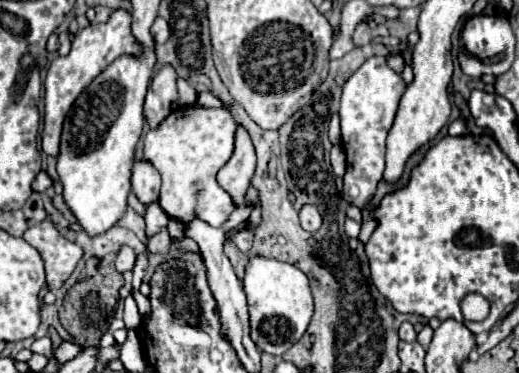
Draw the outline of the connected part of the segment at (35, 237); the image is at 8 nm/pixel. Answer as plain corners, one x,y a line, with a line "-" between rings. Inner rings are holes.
49,220
29,228
23,234
23,240
27,240
41,252
49,290
59,288
71,276
77,262
83,258
83,250
71,240
65,240

